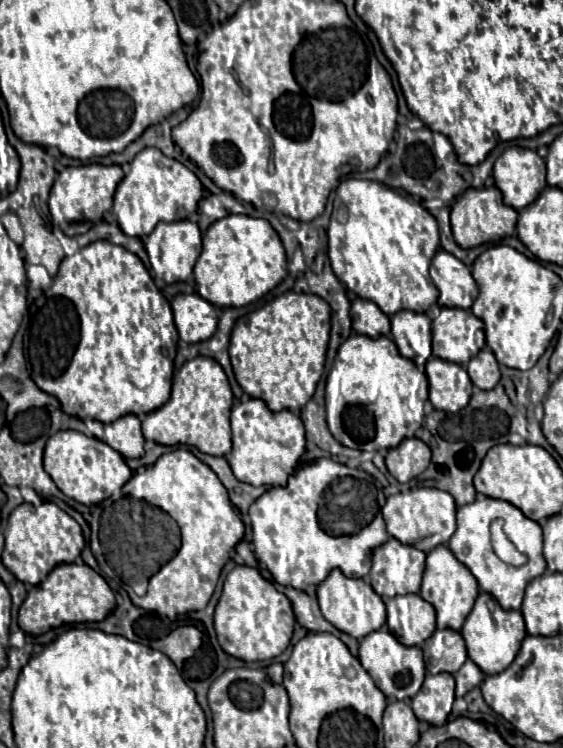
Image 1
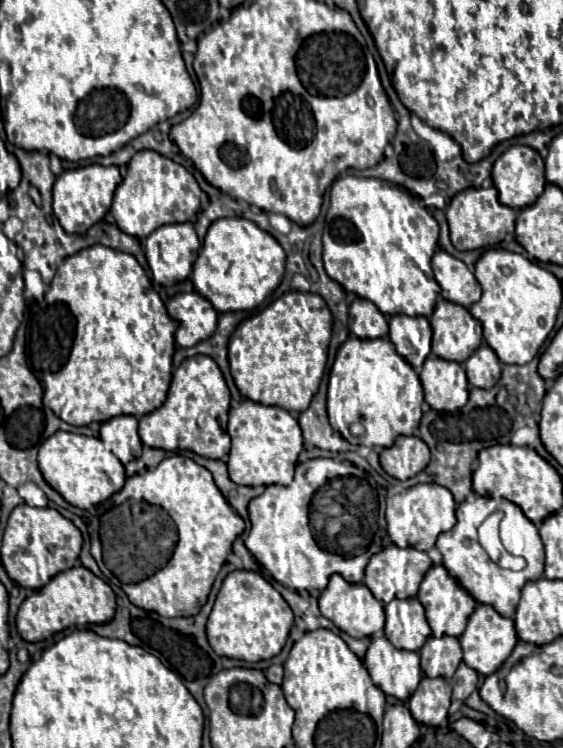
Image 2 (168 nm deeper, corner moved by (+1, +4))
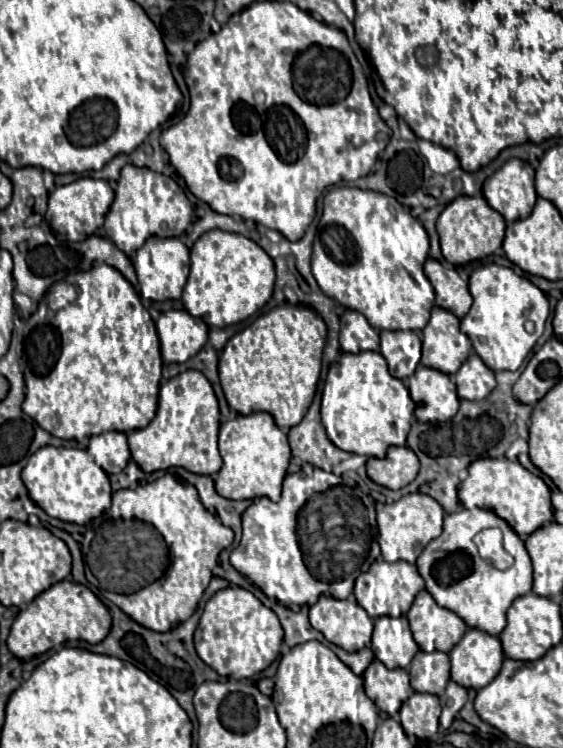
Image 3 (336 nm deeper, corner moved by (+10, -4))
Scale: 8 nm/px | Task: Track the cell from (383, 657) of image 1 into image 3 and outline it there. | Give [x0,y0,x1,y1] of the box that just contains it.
[363,660,413,716]

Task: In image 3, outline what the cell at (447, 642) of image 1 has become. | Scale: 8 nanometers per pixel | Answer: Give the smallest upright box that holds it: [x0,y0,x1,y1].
[411,652,449,696]

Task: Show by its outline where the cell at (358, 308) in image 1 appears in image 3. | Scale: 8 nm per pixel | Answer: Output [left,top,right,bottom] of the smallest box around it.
[339,310,379,352]

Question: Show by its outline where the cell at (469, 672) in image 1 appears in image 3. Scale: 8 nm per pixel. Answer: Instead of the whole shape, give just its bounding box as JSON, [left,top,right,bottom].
[439,680,467,730]

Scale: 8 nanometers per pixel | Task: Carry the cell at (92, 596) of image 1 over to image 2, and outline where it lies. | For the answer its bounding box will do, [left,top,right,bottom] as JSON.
[16,566,116,642]

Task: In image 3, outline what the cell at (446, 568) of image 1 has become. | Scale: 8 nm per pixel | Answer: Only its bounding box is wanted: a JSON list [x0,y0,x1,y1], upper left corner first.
[407,590,467,652]

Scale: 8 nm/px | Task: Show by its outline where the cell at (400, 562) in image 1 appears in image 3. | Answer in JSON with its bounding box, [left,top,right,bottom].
[355,560,425,616]

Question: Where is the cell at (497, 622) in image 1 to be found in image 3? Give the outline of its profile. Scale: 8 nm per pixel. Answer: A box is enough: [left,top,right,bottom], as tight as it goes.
[449,628,505,690]

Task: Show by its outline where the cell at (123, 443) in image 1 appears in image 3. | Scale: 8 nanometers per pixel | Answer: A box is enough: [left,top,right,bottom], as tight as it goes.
[87,432,131,474]

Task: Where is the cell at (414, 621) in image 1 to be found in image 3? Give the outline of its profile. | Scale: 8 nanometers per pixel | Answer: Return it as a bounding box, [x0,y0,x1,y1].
[371,616,419,668]

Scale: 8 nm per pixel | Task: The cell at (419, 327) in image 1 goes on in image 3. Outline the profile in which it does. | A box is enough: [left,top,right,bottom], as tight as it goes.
[381,330,421,380]

